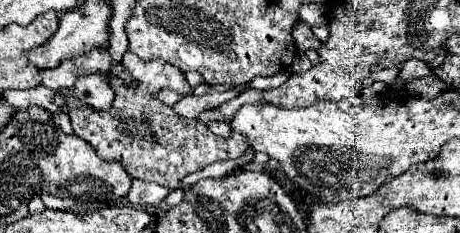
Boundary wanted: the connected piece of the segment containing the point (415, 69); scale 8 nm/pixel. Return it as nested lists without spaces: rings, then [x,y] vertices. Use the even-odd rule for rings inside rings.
[[[417,59],[405,61],[405,63],[403,63],[403,69],[401,69],[401,73],[399,73],[399,77],[401,77],[401,79],[407,77],[407,81],[411,81],[411,79],[415,79],[415,77],[421,77],[421,75],[429,73],[429,69],[423,69],[423,67],[425,67],[425,65],[419,63]]]

